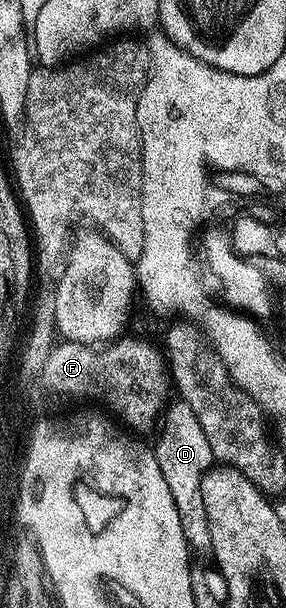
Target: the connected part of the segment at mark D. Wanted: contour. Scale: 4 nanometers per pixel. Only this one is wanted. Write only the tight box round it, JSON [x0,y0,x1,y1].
[154,398,214,548]

